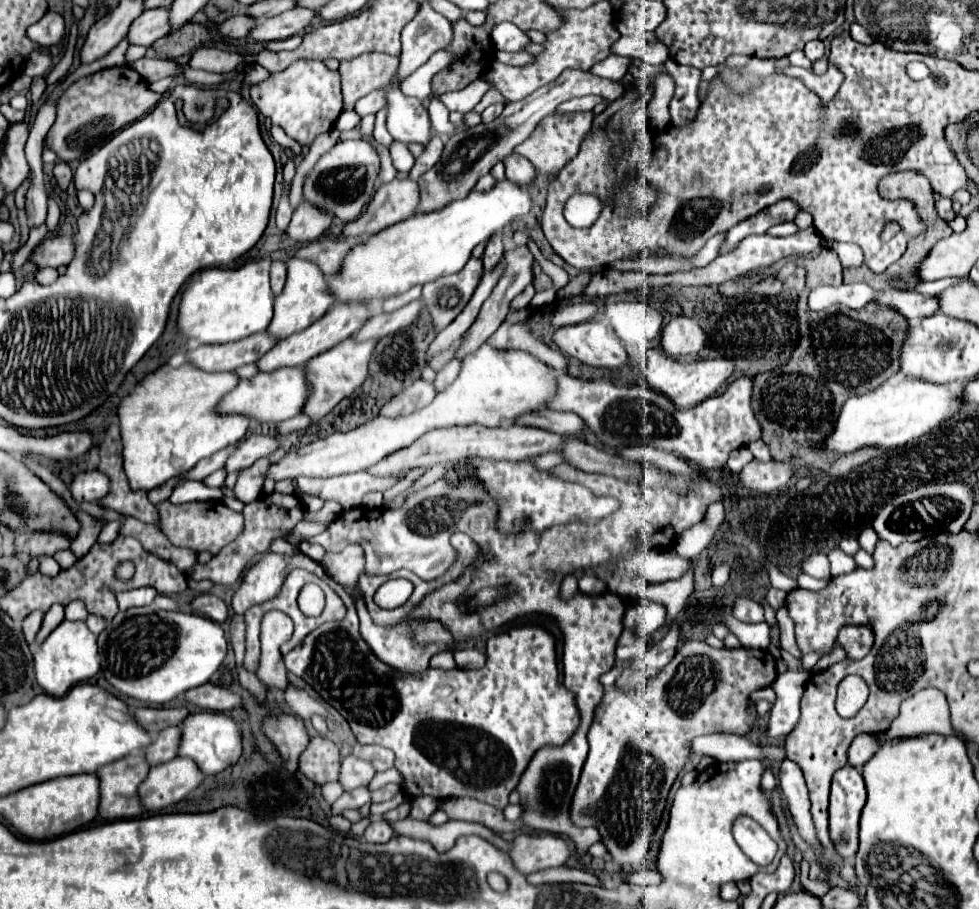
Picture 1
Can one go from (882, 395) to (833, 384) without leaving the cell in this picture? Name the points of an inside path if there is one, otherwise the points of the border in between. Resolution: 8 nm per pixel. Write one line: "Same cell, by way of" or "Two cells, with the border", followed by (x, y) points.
Two cells, with the border (825, 438), (832, 432), (843, 404), (852, 395), (865, 395), (868, 391), (873, 391), (877, 386), (884, 384), (891, 376), (898, 374), (900, 371)

